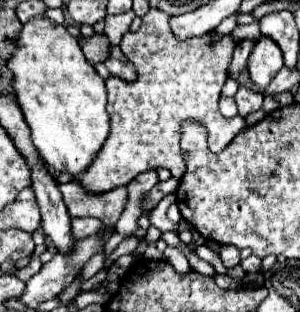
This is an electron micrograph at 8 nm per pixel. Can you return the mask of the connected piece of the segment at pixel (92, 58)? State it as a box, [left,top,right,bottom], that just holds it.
[79,34,109,66]

